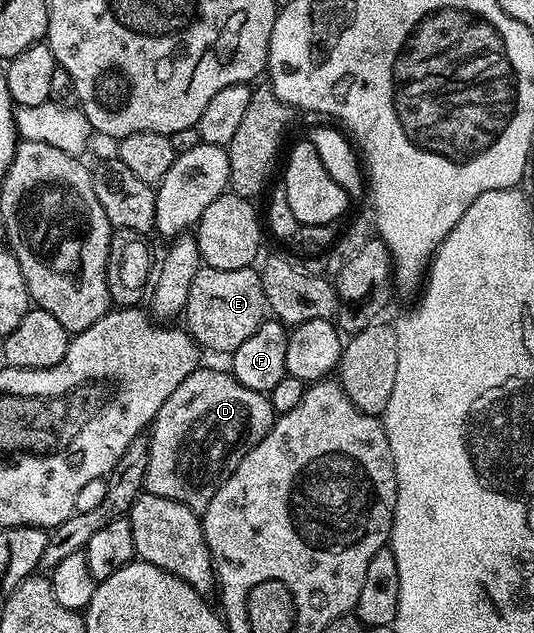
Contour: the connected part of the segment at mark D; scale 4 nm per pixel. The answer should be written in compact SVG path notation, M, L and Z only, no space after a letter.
M199 366L172 389L149 428L145 490L156 497L180 501L193 511L205 511L216 489L228 481L236 465L270 432L275 418L263 392L240 385L229 370Z

